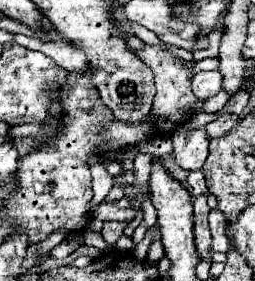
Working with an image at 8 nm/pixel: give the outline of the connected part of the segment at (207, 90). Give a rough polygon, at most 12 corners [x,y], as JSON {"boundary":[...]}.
{"boundary":[[199,71],[193,93],[205,101],[221,91],[219,71]]}

